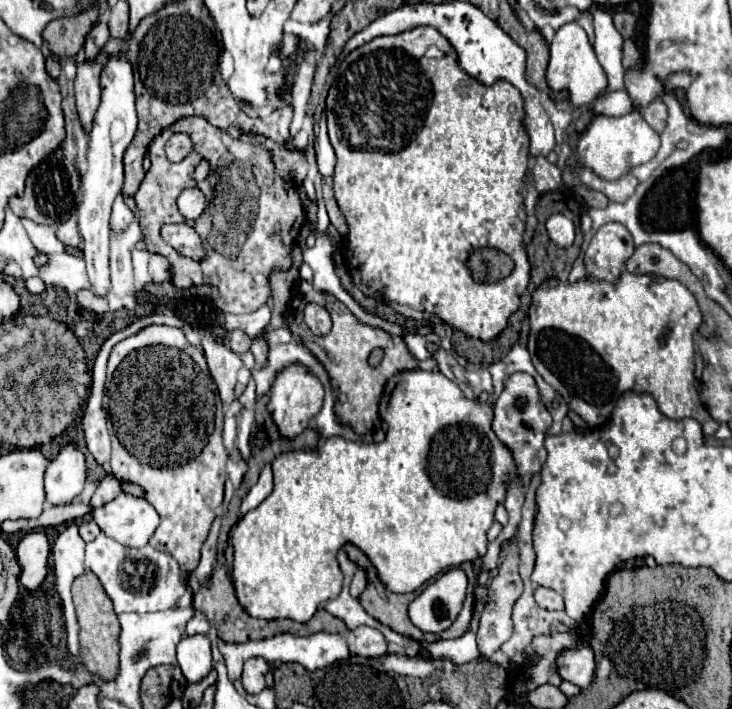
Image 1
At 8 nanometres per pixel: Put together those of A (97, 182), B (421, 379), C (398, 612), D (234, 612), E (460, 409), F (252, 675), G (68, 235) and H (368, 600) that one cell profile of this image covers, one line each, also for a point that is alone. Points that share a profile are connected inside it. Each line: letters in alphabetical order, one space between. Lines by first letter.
A
B E
C H
D
F
G

